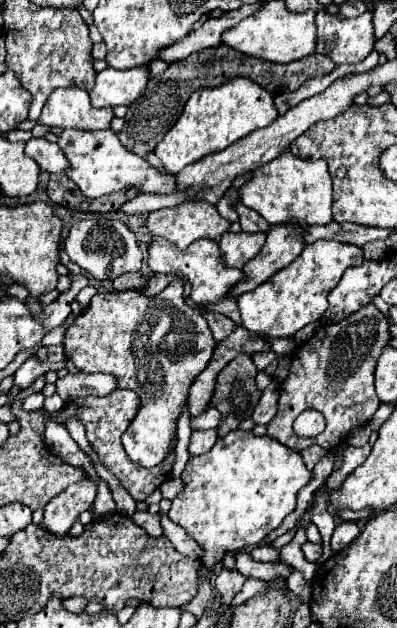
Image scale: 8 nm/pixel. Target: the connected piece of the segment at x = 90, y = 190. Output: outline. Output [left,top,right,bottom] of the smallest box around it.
[58,129,176,199]

